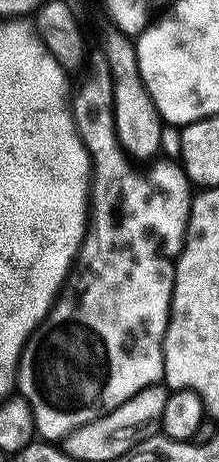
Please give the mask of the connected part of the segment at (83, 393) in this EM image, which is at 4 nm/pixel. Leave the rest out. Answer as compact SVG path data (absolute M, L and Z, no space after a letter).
M96 63L96 66L88 73L88 82L80 89L80 94L71 98L72 118L76 124L78 135L86 147L90 158L90 212L88 223L84 231L84 242L80 244L80 249L76 252L76 260L72 262L71 269L68 270L68 277L64 280L63 286L56 298L52 302L52 310L44 316L44 322L35 329L28 337L28 342L24 345L20 353L20 365L16 368L16 385L19 396L25 397L30 403L36 432L43 440L49 443L63 442L64 436L110 411L114 407L122 407L126 399L138 395L151 385L158 385L164 379L164 336L168 326L168 312L172 306L172 292L174 291L174 279L176 278L176 258L184 249L184 236L188 226L188 216L192 206L194 196L194 186L184 174L184 166L172 159L160 161L156 159L151 162L149 169L135 169L133 158L125 153L120 146L120 141L116 138L116 128L114 127L114 95L112 94L112 80L110 73L103 63Z

